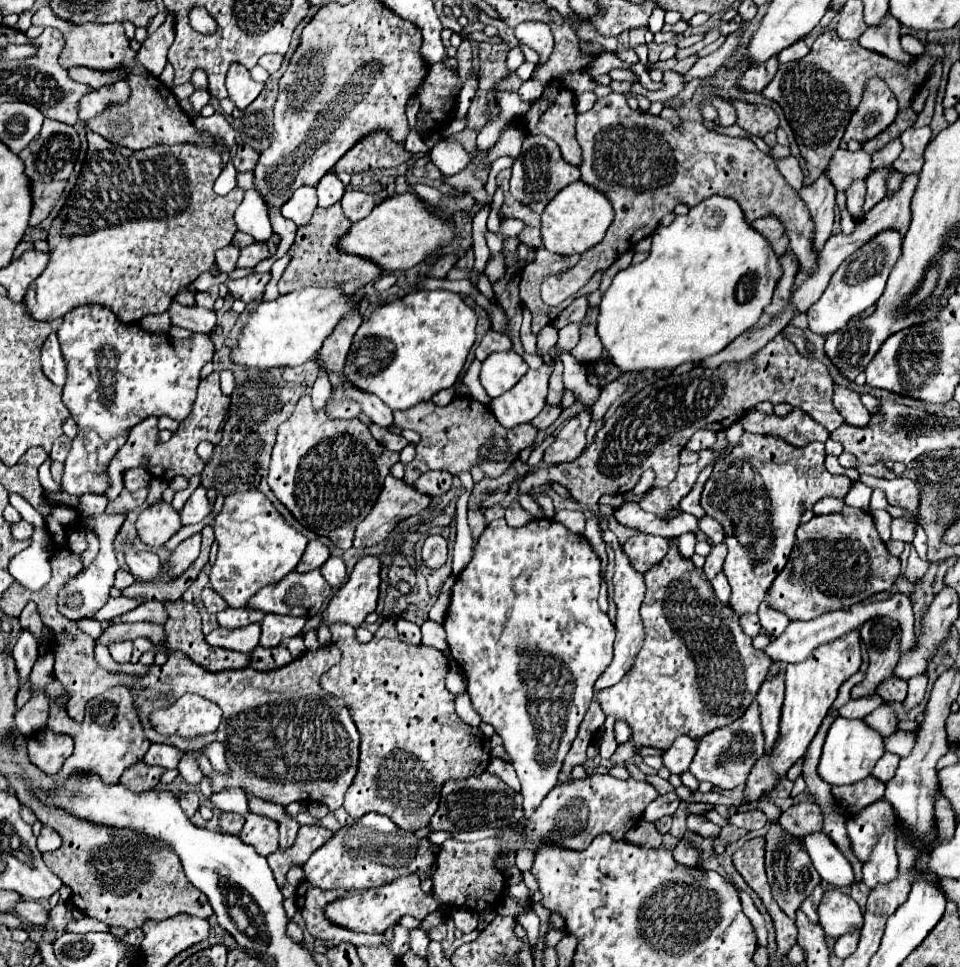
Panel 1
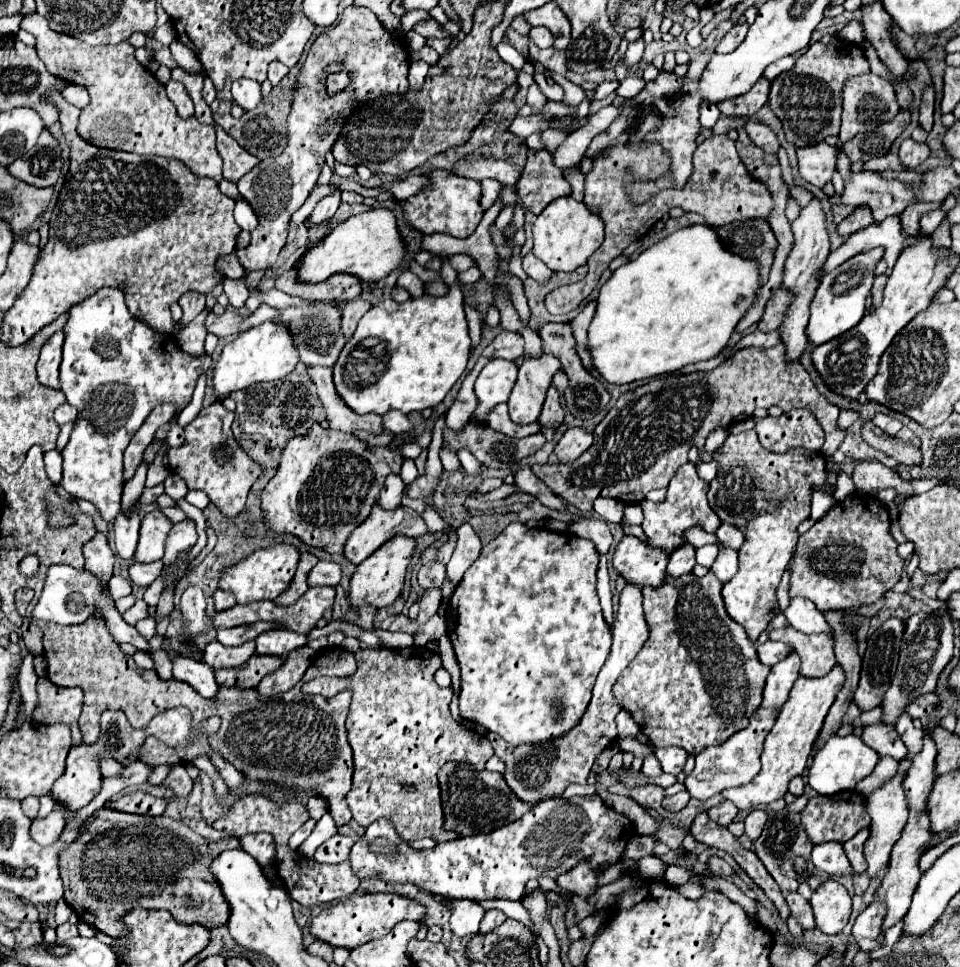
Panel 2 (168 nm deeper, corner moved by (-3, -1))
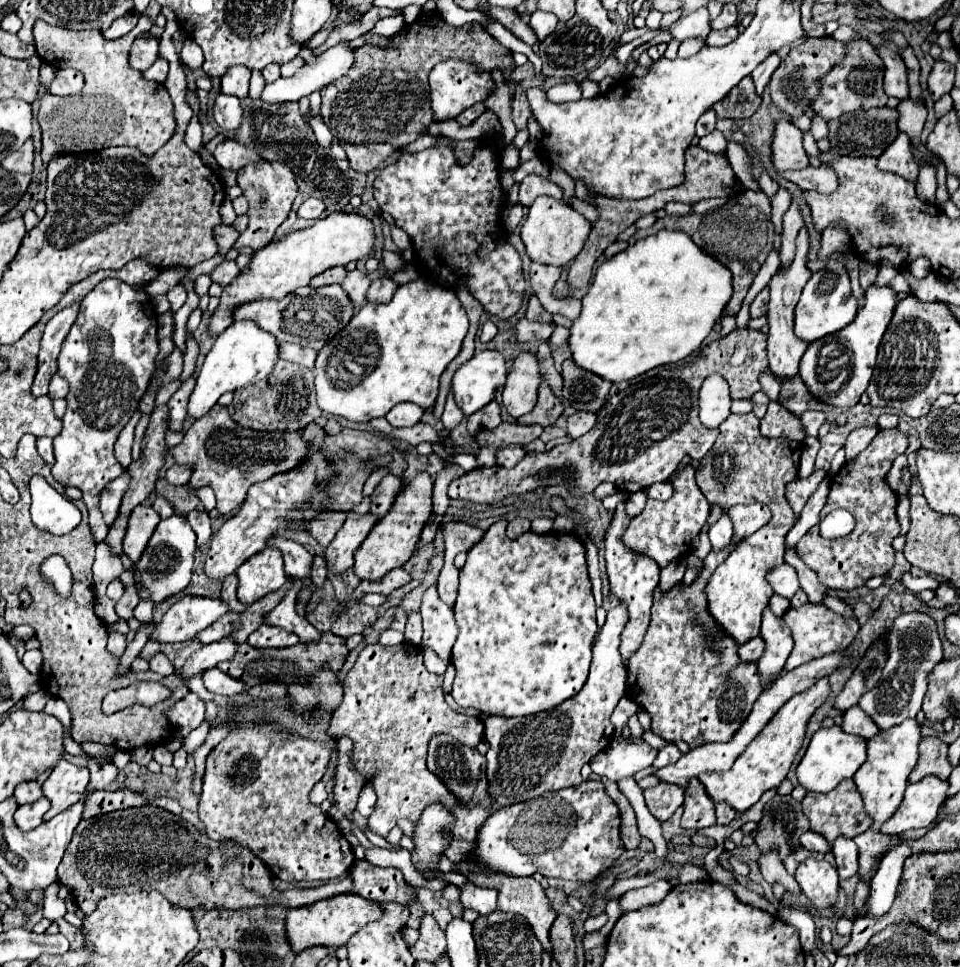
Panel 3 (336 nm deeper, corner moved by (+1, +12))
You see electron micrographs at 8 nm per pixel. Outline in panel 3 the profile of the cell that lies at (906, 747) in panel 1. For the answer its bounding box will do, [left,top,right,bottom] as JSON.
[841,705,879,739]

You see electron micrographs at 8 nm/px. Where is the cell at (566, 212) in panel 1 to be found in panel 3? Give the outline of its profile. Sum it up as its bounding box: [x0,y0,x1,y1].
[521,197,591,267]

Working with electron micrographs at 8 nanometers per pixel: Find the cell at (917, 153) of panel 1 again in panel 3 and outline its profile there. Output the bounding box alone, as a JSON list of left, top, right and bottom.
[877,133,919,183]

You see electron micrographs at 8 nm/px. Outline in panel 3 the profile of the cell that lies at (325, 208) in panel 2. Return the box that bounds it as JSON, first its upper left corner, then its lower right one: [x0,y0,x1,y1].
[297,197,325,219]

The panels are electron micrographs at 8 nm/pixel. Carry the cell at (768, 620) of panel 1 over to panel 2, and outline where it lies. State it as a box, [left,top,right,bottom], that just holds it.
[777,568,789,612]

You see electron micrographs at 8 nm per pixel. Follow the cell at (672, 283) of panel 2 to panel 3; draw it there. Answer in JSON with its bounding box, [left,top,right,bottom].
[569,231,731,383]

